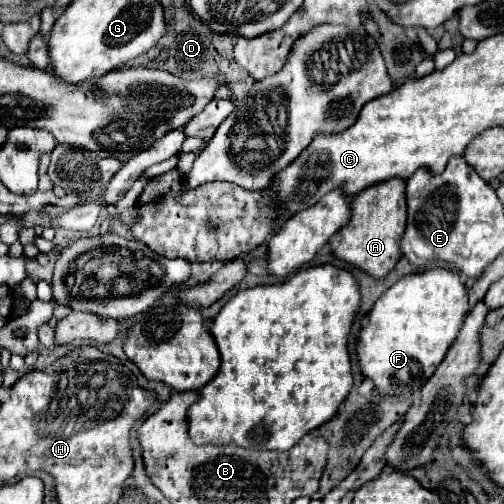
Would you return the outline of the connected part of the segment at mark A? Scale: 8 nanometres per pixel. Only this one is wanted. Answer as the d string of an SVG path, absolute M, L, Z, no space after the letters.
M390 178L380 184L368 186L356 198L352 200L352 218L350 222L340 230L340 234L334 234L330 240L330 246L334 254L350 262L374 278L384 278L388 272L394 270L396 262L400 260L400 238L404 234L406 226L406 198L404 198L406 180Z

